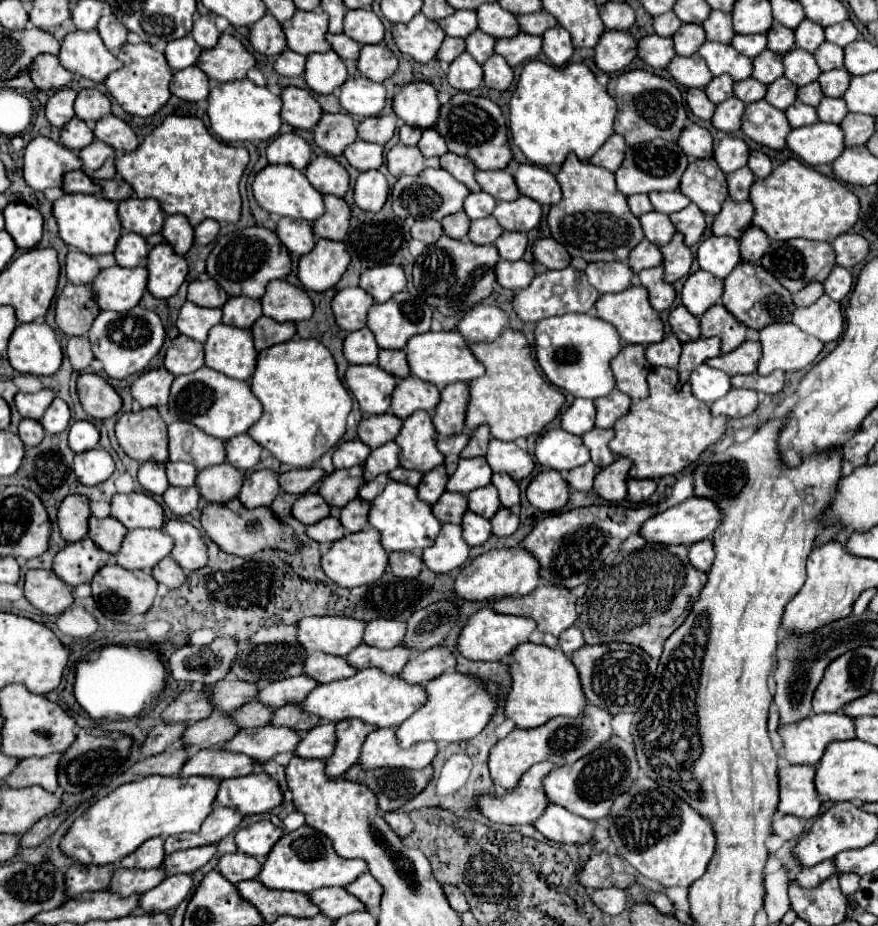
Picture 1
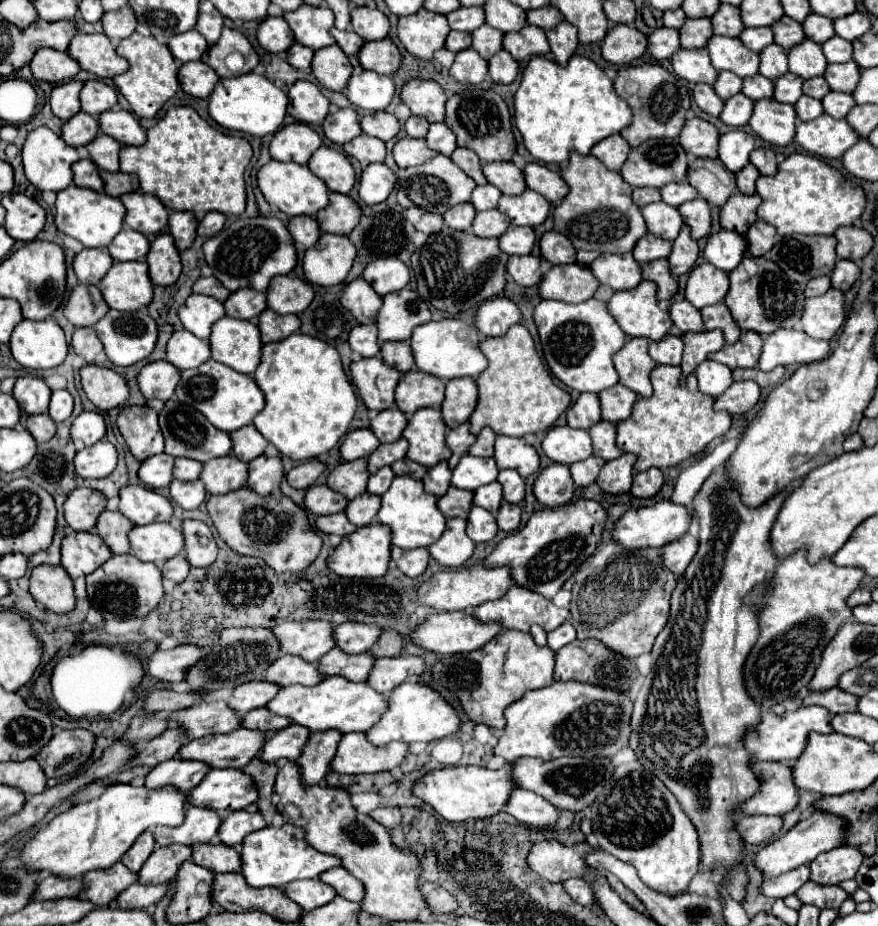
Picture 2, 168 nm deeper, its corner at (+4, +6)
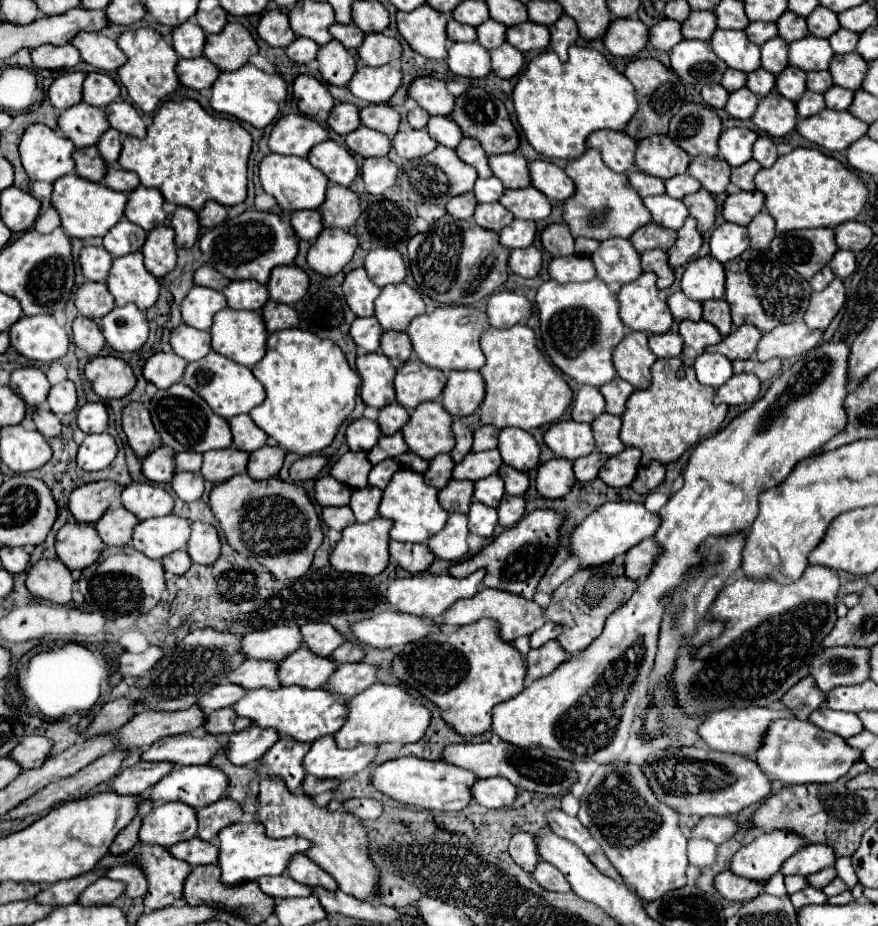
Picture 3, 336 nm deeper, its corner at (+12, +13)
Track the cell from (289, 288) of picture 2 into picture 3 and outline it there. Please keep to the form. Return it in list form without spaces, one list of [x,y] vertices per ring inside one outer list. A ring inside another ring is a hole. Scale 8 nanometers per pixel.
[[[296,265],[274,267],[270,281],[268,281],[270,301],[294,305],[296,301],[300,301],[306,295],[308,285],[310,285],[308,275],[300,267],[296,267]]]

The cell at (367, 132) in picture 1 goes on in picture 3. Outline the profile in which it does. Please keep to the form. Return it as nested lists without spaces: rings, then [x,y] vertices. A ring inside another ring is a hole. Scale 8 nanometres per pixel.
[[[368,105],[360,109],[362,125],[376,129],[388,137],[394,137],[398,133],[400,115],[390,105]]]

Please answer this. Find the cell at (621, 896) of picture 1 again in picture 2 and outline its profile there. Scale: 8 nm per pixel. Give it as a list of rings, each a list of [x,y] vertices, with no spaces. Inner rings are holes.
[[[568,878],[562,882],[564,890],[580,904],[594,904],[592,898],[592,888],[588,886],[588,882],[584,878]]]

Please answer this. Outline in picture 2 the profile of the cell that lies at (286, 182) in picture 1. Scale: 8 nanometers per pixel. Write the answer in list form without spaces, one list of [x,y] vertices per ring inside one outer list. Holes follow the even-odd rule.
[[[278,160],[268,162],[258,172],[258,188],[262,190],[264,198],[270,204],[274,204],[278,210],[282,210],[288,216],[300,216],[300,214],[314,216],[324,206],[328,206],[328,194],[330,194],[328,186],[318,176],[314,176],[308,170],[308,166],[302,166],[302,164],[278,162]]]

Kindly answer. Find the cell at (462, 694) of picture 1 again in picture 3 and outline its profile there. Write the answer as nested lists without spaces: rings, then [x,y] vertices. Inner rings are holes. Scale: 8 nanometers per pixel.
[[[374,683],[372,687],[368,687],[350,701],[346,723],[334,737],[338,747],[342,749],[352,749],[362,743],[388,743],[388,741],[414,743],[424,737],[426,729],[430,727],[430,721],[432,721],[430,709],[416,703],[406,689],[390,683]]]

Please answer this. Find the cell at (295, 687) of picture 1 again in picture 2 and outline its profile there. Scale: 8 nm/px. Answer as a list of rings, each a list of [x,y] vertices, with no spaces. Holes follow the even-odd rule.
[[[246,682],[236,686],[236,690],[232,692],[232,698],[228,700],[228,706],[238,714],[246,714],[254,708],[262,708],[268,704],[268,700],[272,700],[272,696],[276,696],[276,686],[272,686],[270,682]]]

